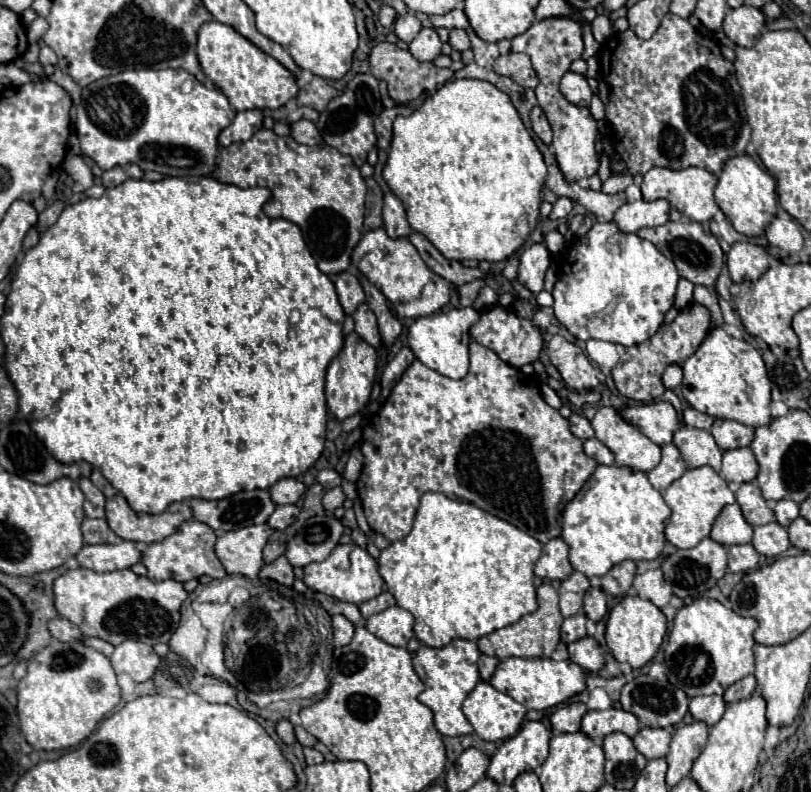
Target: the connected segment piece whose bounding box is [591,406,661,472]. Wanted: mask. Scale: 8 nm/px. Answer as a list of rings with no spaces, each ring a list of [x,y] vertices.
[[[603,406],[591,420],[595,438],[615,456],[615,466],[627,466],[633,472],[649,472],[661,460],[661,446],[651,442],[639,428],[625,422],[617,410]]]

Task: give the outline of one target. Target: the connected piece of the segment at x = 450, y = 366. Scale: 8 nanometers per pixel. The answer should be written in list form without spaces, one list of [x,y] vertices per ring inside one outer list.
[[[473,307],[457,308],[449,312],[435,312],[431,316],[417,318],[409,332],[407,344],[415,358],[423,362],[427,368],[447,376],[447,378],[463,378],[469,370],[469,328],[479,320],[479,312]]]

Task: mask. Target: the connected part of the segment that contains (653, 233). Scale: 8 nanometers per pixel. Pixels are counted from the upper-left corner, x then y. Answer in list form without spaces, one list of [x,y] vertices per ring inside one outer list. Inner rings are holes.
[[[669,220],[667,224],[657,226],[657,228],[641,228],[637,232],[637,236],[653,242],[667,258],[671,258],[679,270],[679,276],[687,278],[693,284],[703,284],[711,290],[715,288],[715,282],[717,282],[721,268],[723,268],[723,250],[719,246],[719,242],[703,230],[701,224],[691,222],[691,220],[683,220],[683,222]]]

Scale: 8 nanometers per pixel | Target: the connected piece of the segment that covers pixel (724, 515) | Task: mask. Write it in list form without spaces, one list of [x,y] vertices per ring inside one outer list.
[[[737,504],[725,506],[711,530],[711,538],[715,542],[721,542],[723,546],[747,544],[751,542],[751,536],[753,536],[753,528],[745,522],[741,508]]]

